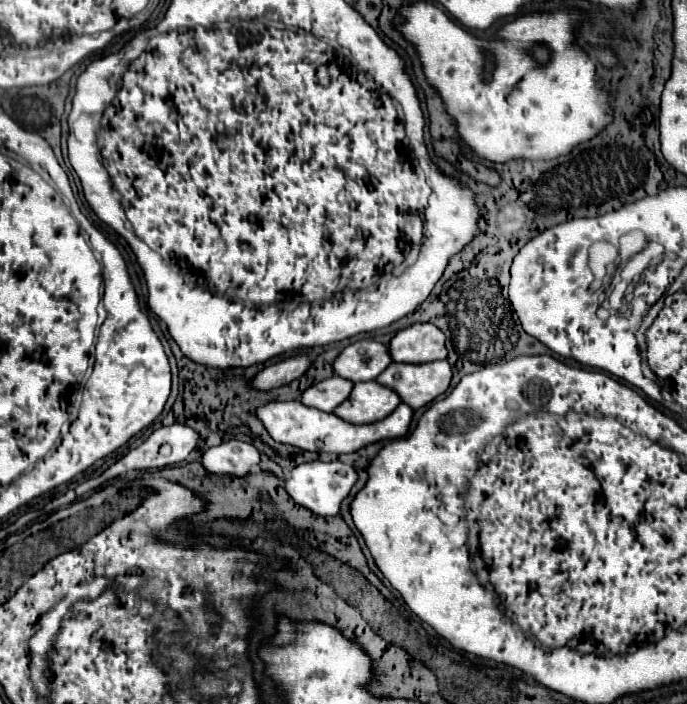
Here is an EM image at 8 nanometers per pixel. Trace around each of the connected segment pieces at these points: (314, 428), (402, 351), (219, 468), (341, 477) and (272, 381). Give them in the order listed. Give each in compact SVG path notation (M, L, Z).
M271 401L271 403L261 405L256 415L269 431L269 435L279 443L287 443L287 445L293 445L293 447L309 452L325 451L335 454L359 451L361 447L367 447L383 439L405 437L413 421L413 409L405 403L401 403L389 417L375 421L375 423L365 423L365 425L343 421L335 413L325 413L315 407L307 407L299 401Z
M415 323L399 331L389 343L393 361L405 363L429 363L447 359L445 335L433 323Z
M230 439L219 446L211 447L201 463L211 473L249 473L251 465L259 463L259 451L251 443Z
M320 460L298 465L293 469L293 477L285 481L285 489L289 495L303 507L309 507L317 515L337 515L341 511L343 499L351 493L353 485L357 483L357 471L340 461L323 462Z
M293 355L287 357L271 367L265 367L261 373L257 373L257 377L253 379L253 387L257 389L273 389L273 387L281 387L287 385L295 379L299 379L301 375L307 373L307 369L311 367L311 359L307 355Z

